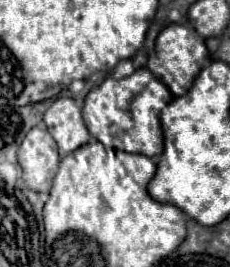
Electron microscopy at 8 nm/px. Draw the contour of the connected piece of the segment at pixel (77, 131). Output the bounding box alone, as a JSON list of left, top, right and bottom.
[44,98,90,156]

